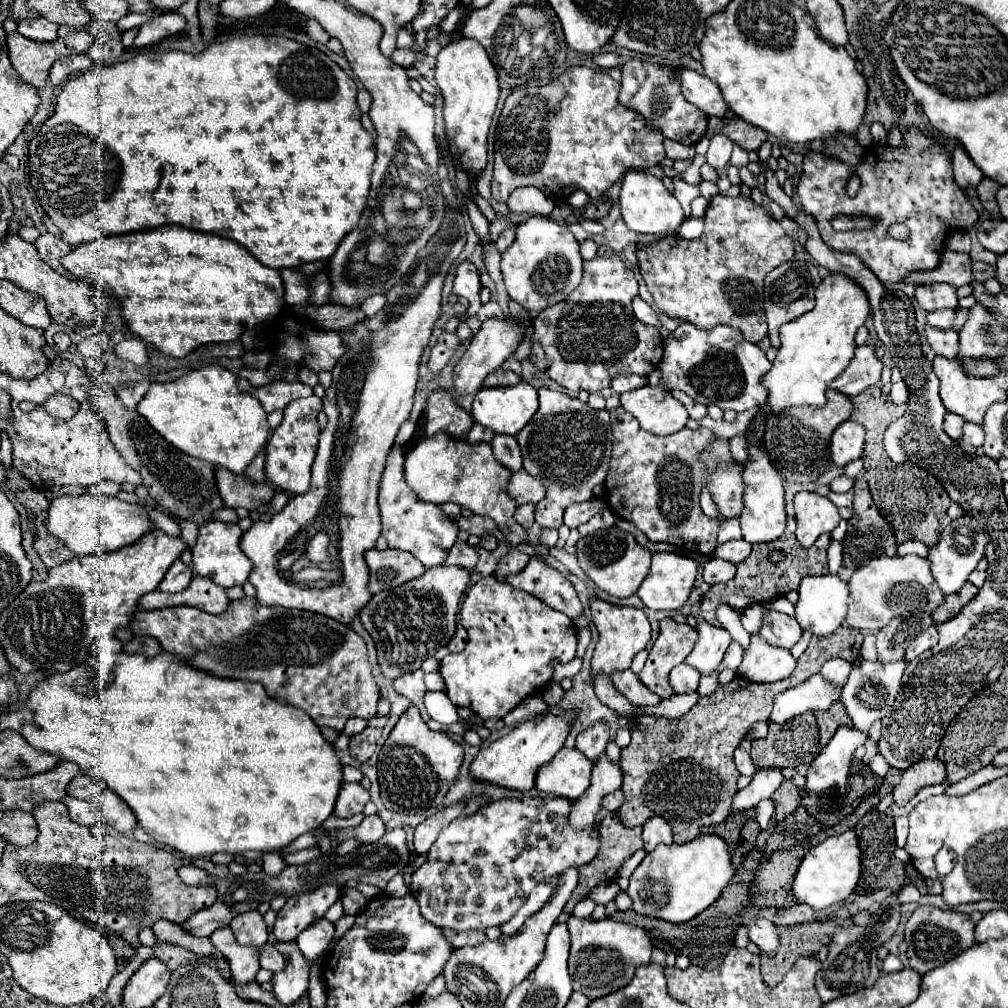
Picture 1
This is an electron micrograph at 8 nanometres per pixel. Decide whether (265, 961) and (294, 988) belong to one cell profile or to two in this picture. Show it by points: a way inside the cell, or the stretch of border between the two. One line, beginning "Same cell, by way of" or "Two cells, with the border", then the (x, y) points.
Two cells, with the border (274, 945), (283, 954), (283, 957), (286, 957), (285, 968), (282, 971), (279, 971), (278, 973), (274, 974)

